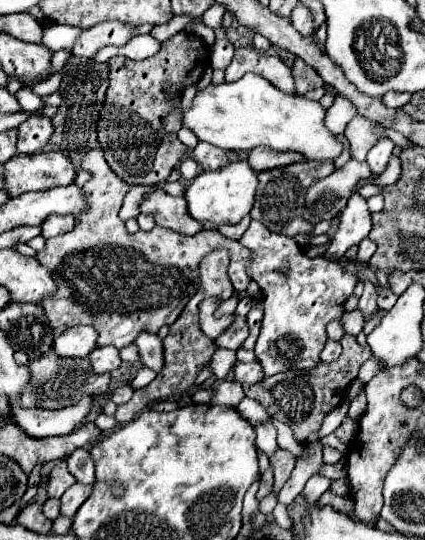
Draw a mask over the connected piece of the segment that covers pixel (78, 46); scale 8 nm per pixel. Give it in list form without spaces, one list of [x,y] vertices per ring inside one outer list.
[[[120,21],[98,23],[80,33],[72,53],[76,57],[92,57],[104,45],[126,45],[132,39],[132,31],[134,27]]]

